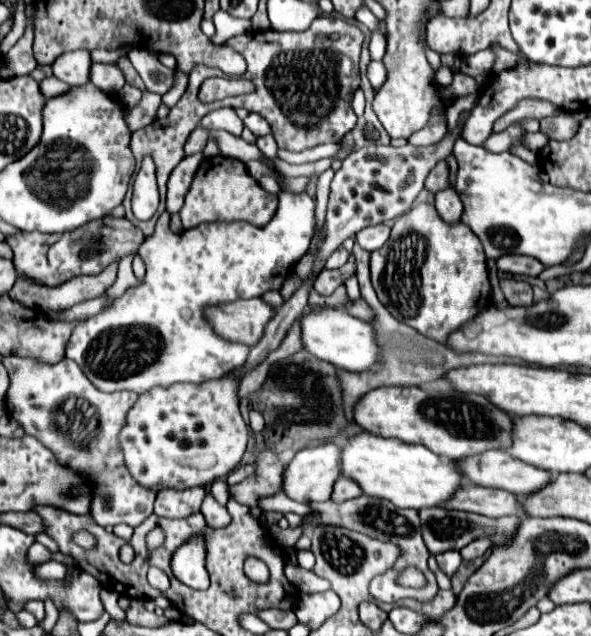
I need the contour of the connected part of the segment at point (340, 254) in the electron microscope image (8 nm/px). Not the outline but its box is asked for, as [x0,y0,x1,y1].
[325,248,349,270]

